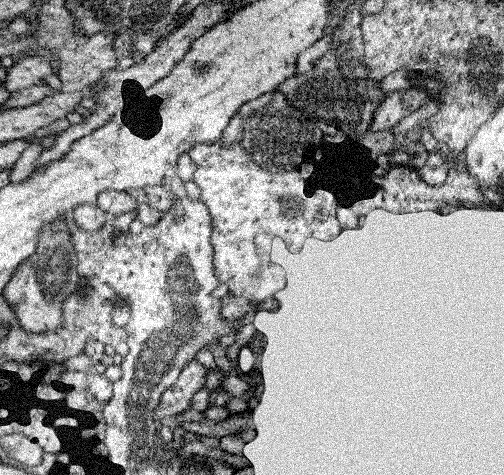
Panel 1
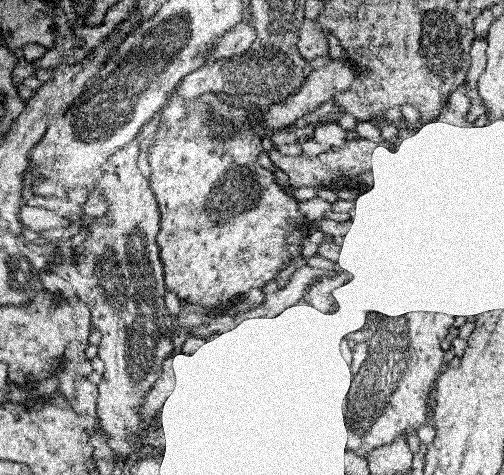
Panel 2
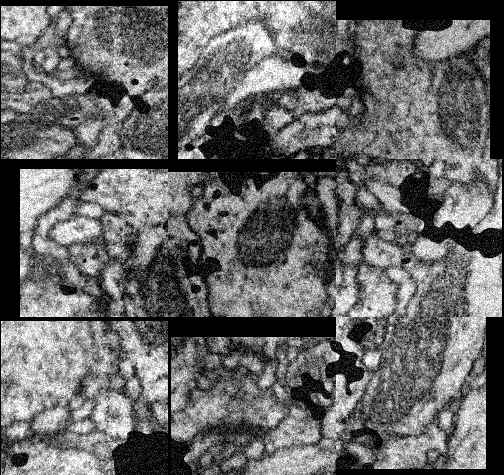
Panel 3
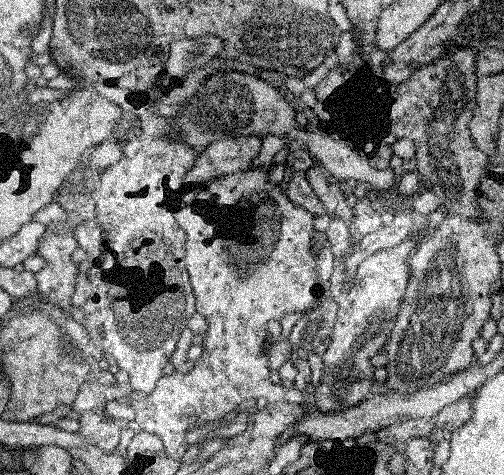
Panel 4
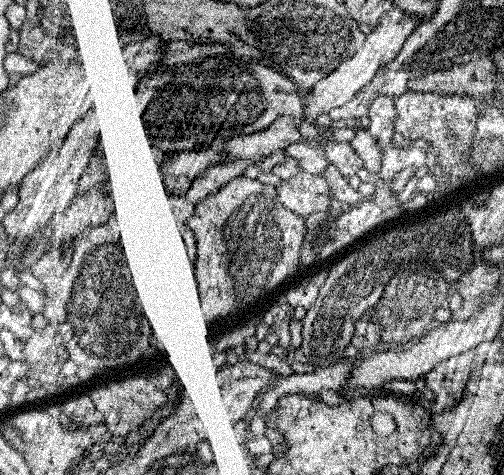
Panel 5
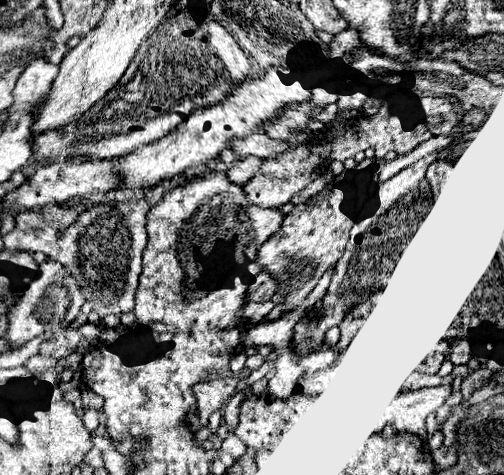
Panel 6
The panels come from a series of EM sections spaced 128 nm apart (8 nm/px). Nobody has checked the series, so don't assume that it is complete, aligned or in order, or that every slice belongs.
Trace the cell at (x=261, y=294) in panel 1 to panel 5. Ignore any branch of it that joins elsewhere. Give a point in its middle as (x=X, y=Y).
(x=247, y=249)

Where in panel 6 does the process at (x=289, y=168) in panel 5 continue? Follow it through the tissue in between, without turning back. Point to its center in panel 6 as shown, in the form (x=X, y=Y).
(x=245, y=168)

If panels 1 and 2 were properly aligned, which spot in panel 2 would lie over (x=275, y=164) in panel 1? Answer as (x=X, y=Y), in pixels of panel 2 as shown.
(x=216, y=146)

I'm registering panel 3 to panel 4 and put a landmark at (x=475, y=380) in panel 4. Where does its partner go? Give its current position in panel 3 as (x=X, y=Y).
(x=472, y=386)

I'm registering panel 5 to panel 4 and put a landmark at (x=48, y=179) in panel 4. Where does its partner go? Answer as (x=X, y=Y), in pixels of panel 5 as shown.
(x=13, y=173)

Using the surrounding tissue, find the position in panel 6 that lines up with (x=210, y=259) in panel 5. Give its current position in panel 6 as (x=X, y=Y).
(x=161, y=246)

